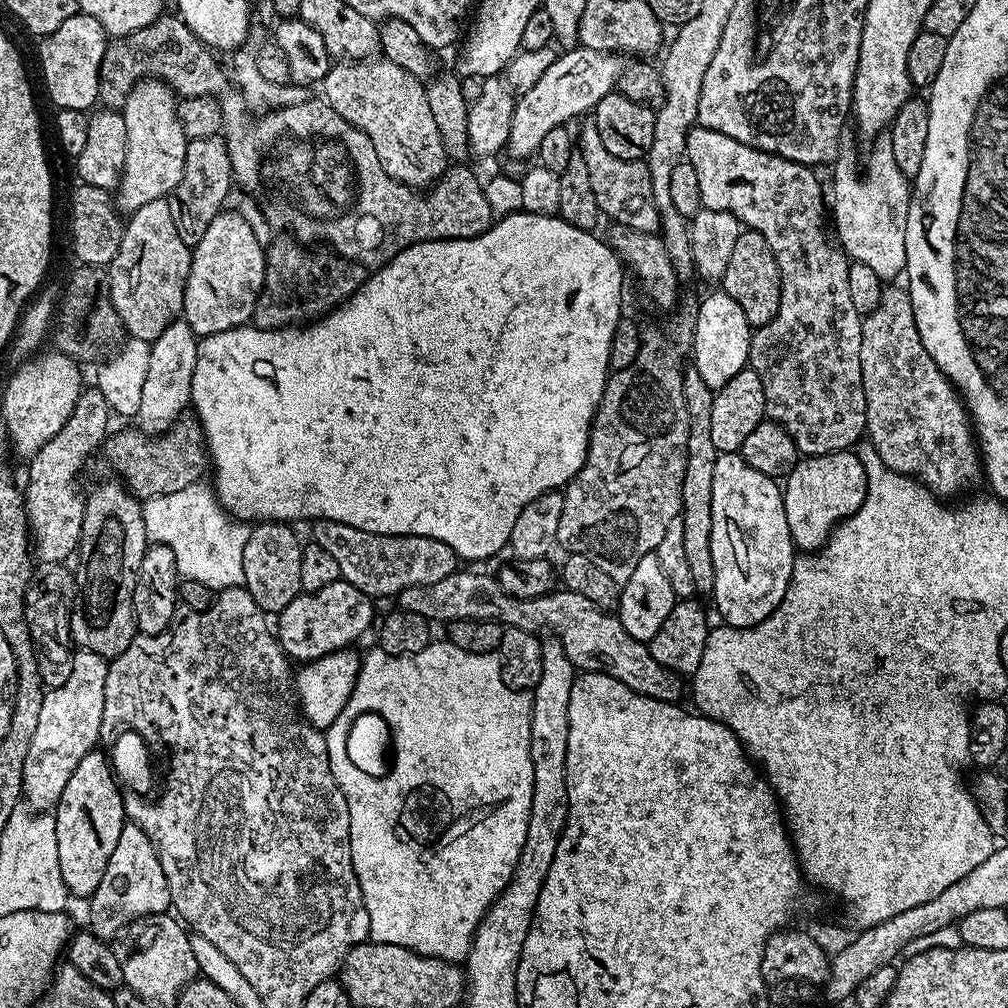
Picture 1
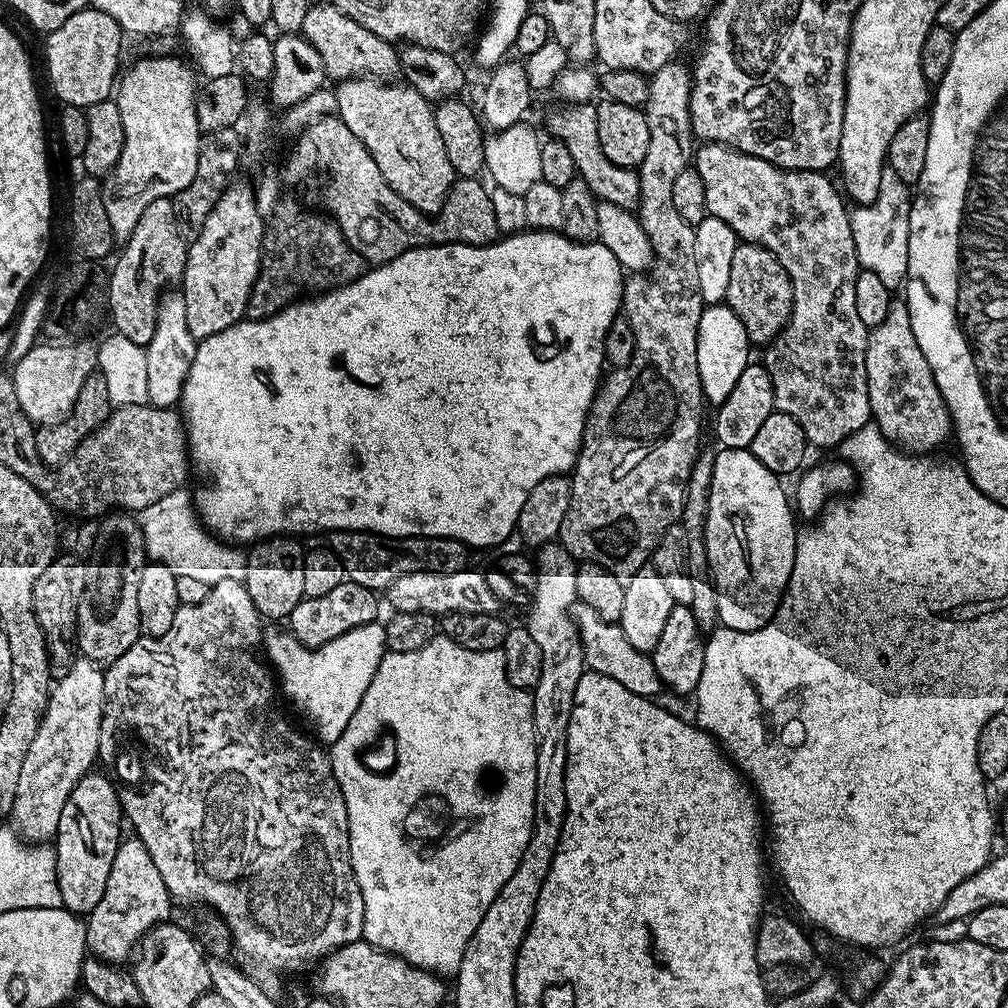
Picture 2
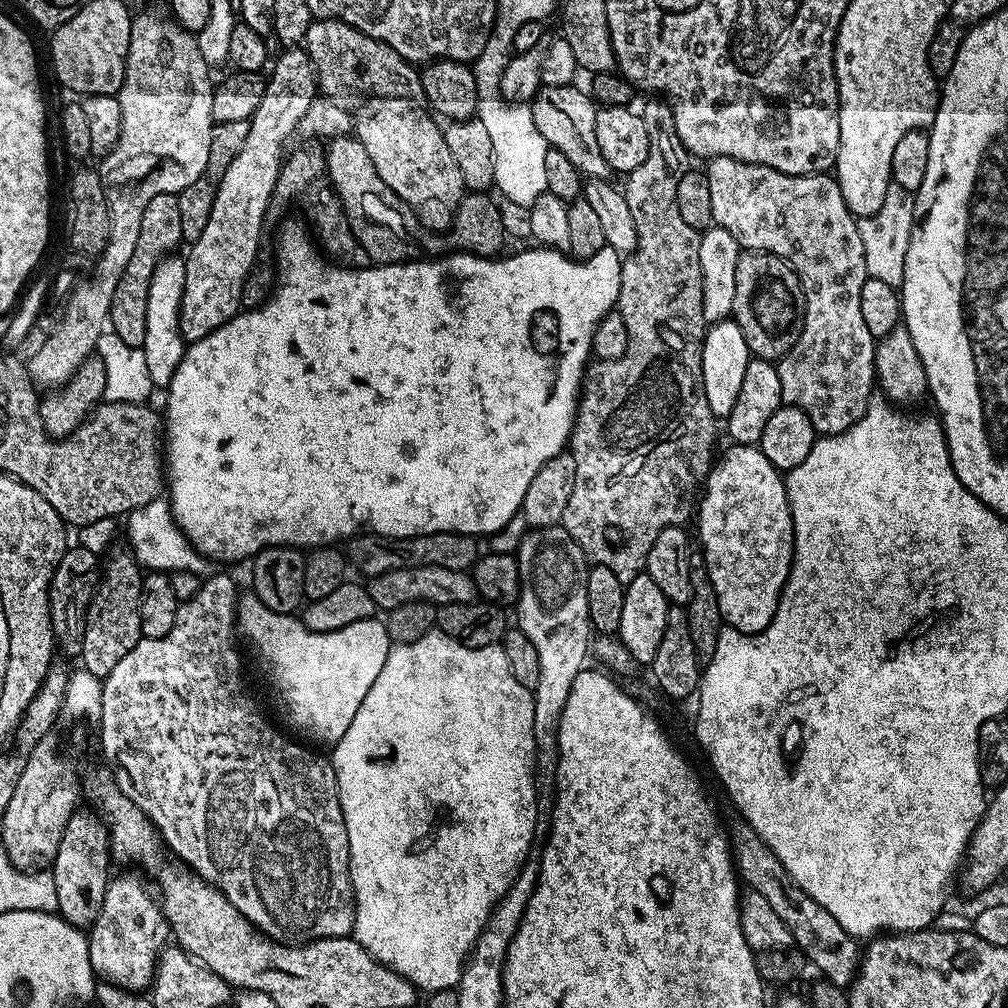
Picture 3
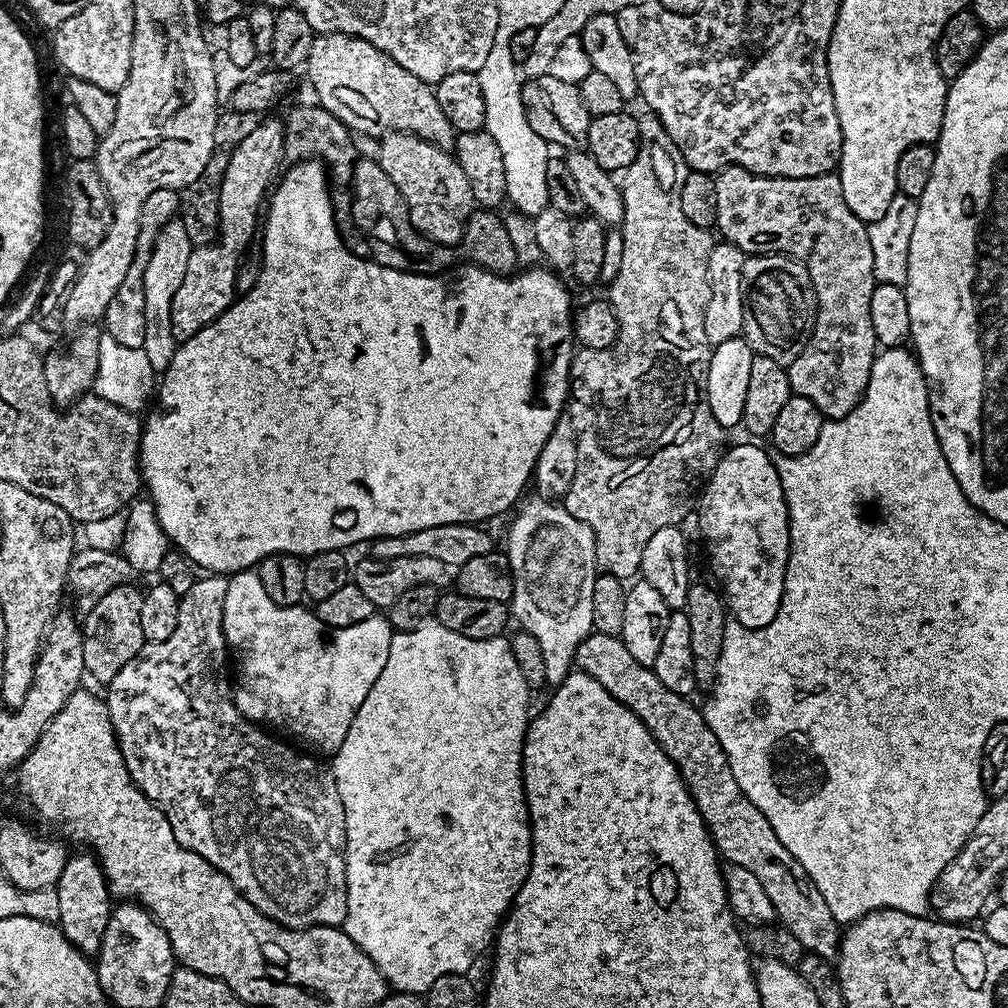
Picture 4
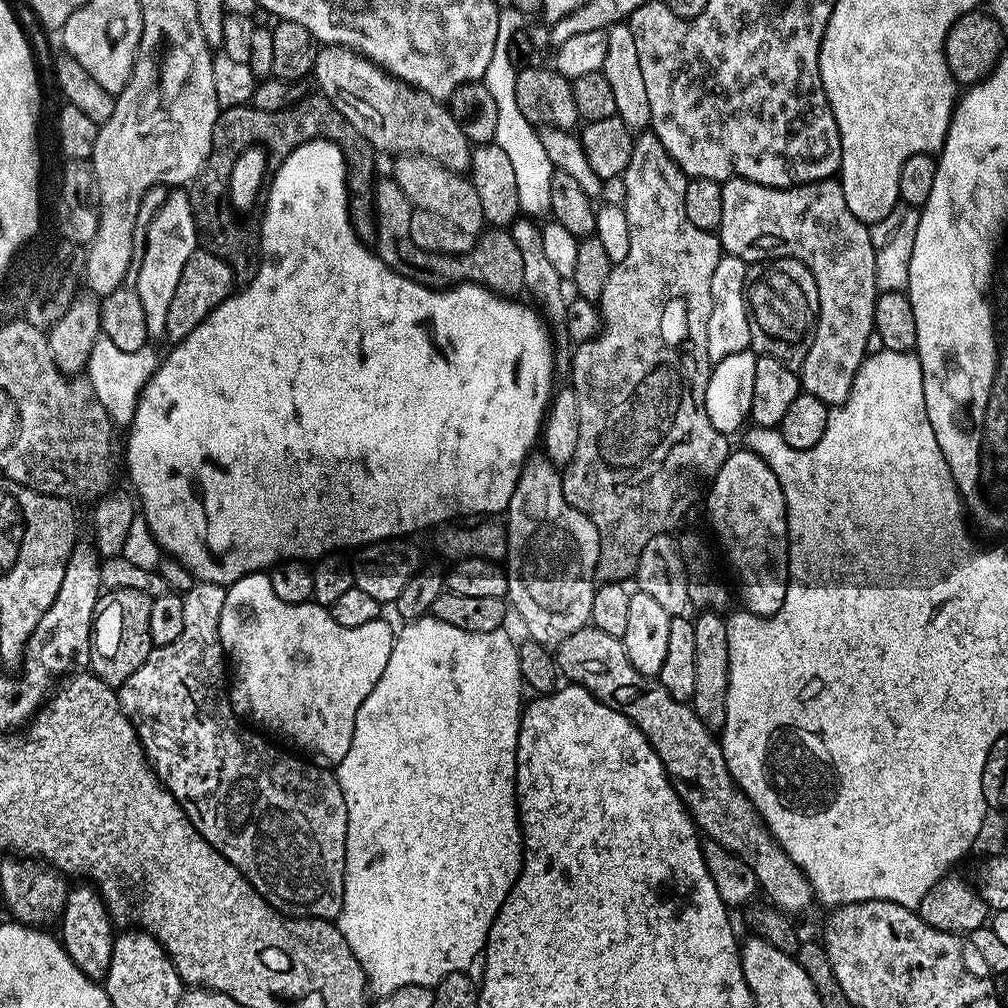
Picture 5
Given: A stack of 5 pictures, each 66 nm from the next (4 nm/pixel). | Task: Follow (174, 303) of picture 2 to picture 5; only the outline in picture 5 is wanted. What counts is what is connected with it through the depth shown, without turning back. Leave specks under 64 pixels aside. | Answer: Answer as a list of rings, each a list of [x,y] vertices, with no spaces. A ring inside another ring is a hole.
[[[169,191],[166,202],[162,202],[162,210],[158,210],[158,214],[154,214],[150,222],[148,237],[144,240],[143,249],[138,256],[138,267],[134,272],[134,280],[136,276],[134,291],[142,302],[142,310],[146,310],[146,330],[149,341],[165,339],[166,313],[170,311],[174,289],[178,287],[178,278],[182,278],[182,269],[186,267],[190,254],[197,251],[196,223],[188,192]]]

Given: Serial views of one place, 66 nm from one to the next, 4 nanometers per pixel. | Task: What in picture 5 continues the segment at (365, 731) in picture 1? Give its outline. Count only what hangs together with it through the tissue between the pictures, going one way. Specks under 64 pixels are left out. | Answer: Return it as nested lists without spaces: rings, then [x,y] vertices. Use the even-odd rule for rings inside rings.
[[[431,614],[420,616],[416,620],[407,621],[403,625],[404,629],[395,633],[392,649],[390,650],[390,662],[386,662],[386,670],[382,670],[382,678],[374,682],[374,690],[366,694],[366,702],[358,706],[358,714],[354,718],[354,738],[350,742],[350,750],[346,750],[346,758],[342,758],[340,764],[335,765],[334,775],[337,782],[340,783],[342,798],[346,802],[346,814],[348,815],[348,825],[346,826],[346,858],[344,859],[344,893],[342,894],[342,906],[340,913],[337,914],[334,921],[335,928],[340,931],[342,938],[346,938],[346,946],[358,958],[362,966],[364,975],[368,977],[368,990],[373,997],[379,998],[386,994],[394,994],[402,986],[420,985],[432,988],[439,984],[442,978],[446,978],[455,972],[468,972],[471,964],[481,959],[484,951],[484,945],[488,943],[490,926],[514,882],[520,877],[520,869],[524,867],[524,837],[520,831],[520,817],[516,811],[516,751],[518,750],[518,730],[520,729],[520,713],[522,711],[522,699],[520,700],[520,688],[522,681],[520,679],[520,667],[518,666],[518,647],[517,641],[511,640],[507,636],[504,628],[490,630],[489,632],[471,632],[470,630],[458,630],[458,626],[450,626],[447,622],[442,622],[434,618]]]

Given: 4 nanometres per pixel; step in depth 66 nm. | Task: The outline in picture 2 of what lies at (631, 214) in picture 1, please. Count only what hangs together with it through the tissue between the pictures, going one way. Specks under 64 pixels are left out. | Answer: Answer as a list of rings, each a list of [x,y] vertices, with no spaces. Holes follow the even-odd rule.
[[[585,102],[582,104],[569,103],[560,106],[557,112],[548,116],[548,128],[553,137],[564,143],[566,150],[570,150],[570,158],[574,158],[574,166],[579,179],[590,186],[597,201],[614,203],[616,206],[636,210],[640,206],[640,174],[639,171],[614,166],[606,154],[602,154],[602,142],[598,142],[598,118],[596,117],[596,104]]]

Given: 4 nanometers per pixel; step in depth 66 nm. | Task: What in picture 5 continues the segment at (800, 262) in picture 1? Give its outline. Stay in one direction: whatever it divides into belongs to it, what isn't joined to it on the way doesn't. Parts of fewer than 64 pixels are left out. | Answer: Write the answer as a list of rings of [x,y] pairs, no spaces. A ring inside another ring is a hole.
[[[734,176],[720,185],[722,190],[722,222],[718,229],[721,249],[727,255],[748,261],[749,265],[761,260],[787,258],[801,260],[814,274],[818,286],[820,318],[816,322],[816,333],[806,358],[800,363],[798,375],[803,391],[822,398],[822,402],[835,406],[846,402],[854,374],[869,355],[868,343],[874,340],[874,306],[878,289],[874,274],[874,246],[869,225],[864,224],[846,206],[846,194],[839,179],[815,180],[812,184],[800,184],[796,188],[771,188],[758,182]]]

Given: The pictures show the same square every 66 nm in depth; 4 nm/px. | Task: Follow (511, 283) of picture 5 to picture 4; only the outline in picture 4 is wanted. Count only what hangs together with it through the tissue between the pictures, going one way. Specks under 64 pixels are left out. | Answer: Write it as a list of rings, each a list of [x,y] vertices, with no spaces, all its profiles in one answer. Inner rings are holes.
[[[357,159],[352,170],[351,188],[352,200],[356,203],[352,208],[356,215],[354,224],[368,238],[368,251],[376,263],[390,269],[401,269],[403,272],[425,274],[443,273],[451,269],[457,261],[476,264],[488,272],[512,274],[517,271],[518,261],[514,254],[514,245],[510,243],[510,234],[506,234],[503,215],[492,210],[473,211],[467,217],[461,241],[455,247],[440,245],[426,239],[411,225],[409,204],[402,198],[398,186],[394,186],[394,182],[386,178],[386,174],[380,169],[379,159]]]

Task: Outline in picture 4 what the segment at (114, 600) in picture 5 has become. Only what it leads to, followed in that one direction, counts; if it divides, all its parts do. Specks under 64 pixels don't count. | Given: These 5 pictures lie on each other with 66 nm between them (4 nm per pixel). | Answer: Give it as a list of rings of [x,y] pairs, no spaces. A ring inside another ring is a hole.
[[[131,583],[110,590],[82,620],[84,633],[84,670],[89,677],[106,686],[145,646],[142,634],[142,592]]]

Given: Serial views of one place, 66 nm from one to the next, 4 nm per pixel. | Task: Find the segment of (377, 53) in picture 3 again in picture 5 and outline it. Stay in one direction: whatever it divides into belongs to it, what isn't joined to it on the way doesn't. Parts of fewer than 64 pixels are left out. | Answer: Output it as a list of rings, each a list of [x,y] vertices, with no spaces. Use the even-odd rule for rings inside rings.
[[[330,44],[317,51],[311,75],[319,95],[336,105],[346,122],[367,138],[377,153],[425,156],[446,166],[446,170],[461,174],[471,169],[473,145],[466,134],[462,134],[462,126],[454,122],[451,111],[430,94],[391,76],[365,56],[341,44]]]

